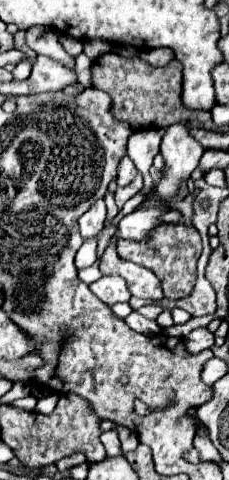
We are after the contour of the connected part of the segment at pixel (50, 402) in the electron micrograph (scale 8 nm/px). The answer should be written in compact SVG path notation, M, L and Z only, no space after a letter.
M50 394L42 400L38 400L38 406L36 406L36 412L40 414L50 414L54 408L56 408L56 402L58 402L58 394Z

